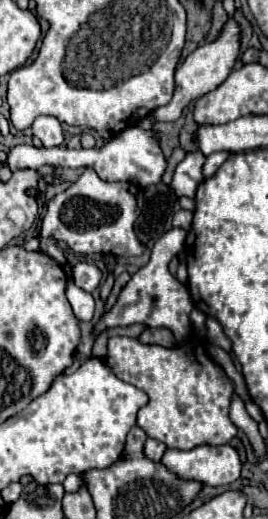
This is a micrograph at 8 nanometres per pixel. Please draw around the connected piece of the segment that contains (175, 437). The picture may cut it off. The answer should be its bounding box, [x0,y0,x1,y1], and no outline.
[105,336,237,450]

